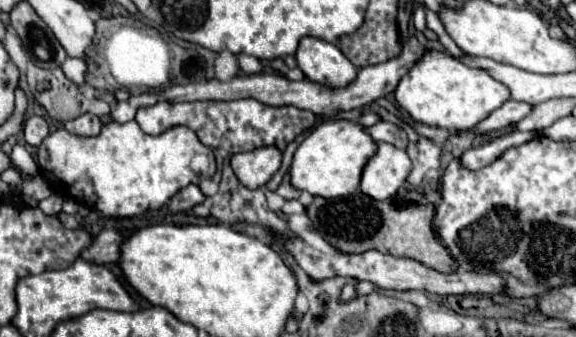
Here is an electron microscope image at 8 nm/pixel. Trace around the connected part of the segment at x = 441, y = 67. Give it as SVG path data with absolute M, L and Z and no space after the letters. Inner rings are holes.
M426 49L420 61L416 61L416 65L400 79L394 97L396 103L406 109L418 123L444 127L450 131L468 131L490 111L508 101L510 91L506 85L490 77L484 69L468 67L446 51Z

